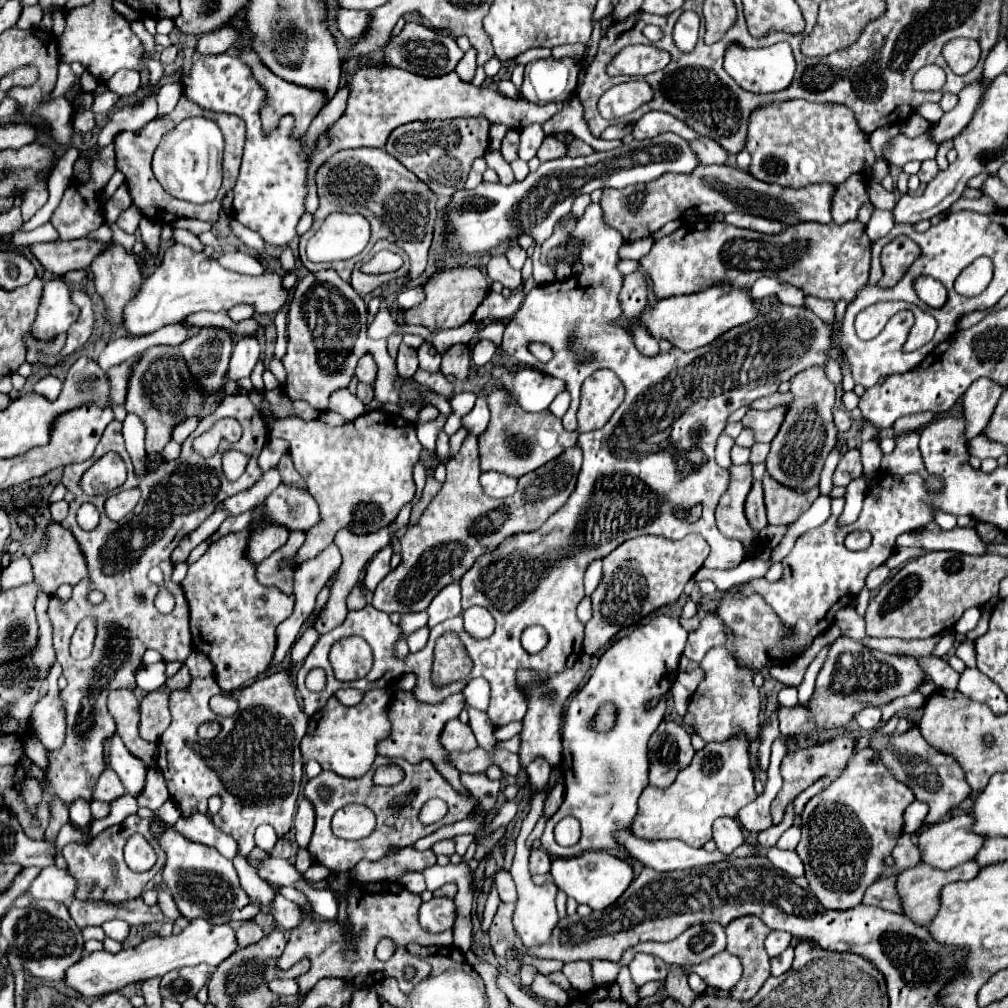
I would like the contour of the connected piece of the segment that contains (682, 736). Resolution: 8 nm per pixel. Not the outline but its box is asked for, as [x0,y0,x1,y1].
[650,720,694,788]

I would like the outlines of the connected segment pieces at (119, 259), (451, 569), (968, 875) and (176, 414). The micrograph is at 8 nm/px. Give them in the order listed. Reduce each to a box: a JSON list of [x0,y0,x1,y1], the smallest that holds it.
[[92,242,142,324],[372,434,582,614],[896,860,978,926],[124,346,202,454]]

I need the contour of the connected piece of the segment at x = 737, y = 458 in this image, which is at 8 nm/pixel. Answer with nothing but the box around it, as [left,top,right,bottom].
[730,446,750,464]

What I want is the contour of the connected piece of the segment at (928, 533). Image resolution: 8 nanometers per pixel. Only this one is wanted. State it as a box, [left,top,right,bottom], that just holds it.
[896,522,986,554]

